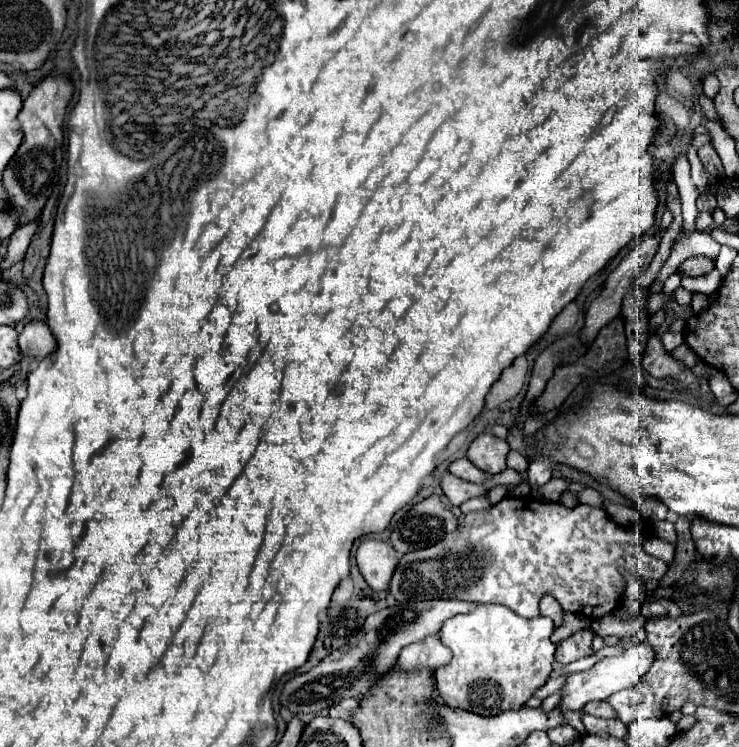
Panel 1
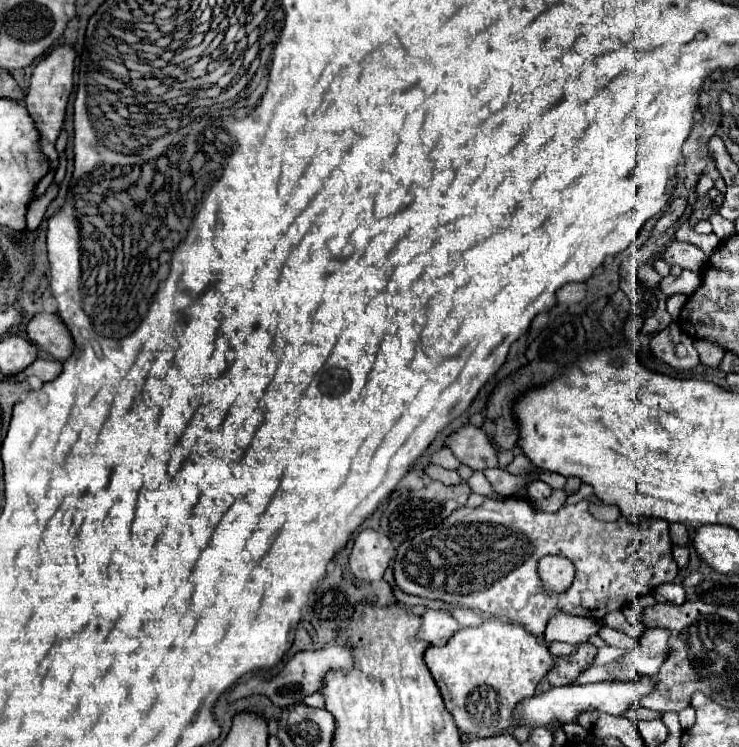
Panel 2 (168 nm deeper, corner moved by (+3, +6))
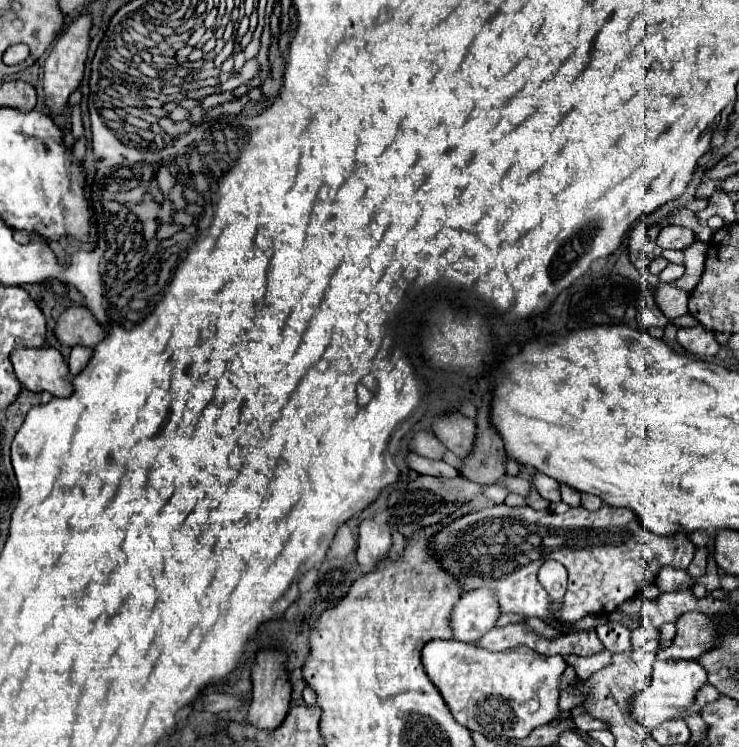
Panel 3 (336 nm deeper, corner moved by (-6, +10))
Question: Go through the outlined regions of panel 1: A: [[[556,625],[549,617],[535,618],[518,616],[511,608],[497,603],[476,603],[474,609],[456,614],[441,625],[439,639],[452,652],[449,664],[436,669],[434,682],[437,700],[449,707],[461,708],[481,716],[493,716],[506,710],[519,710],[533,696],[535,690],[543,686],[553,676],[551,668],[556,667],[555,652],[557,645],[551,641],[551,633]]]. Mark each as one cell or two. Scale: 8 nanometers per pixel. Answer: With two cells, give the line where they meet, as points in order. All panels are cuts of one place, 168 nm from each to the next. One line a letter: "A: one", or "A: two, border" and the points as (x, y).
A: one

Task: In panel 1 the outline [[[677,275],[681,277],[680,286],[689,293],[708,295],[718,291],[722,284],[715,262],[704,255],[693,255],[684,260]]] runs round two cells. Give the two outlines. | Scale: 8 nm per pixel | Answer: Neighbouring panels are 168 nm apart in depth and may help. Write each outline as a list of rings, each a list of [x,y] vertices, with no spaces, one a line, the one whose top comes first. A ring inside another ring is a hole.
[[[693,255],[678,268],[678,277],[703,277],[716,271],[716,264],[704,255]]]
[[[719,270],[703,277],[681,277],[680,286],[686,288],[689,293],[711,294],[718,291],[722,284]]]

